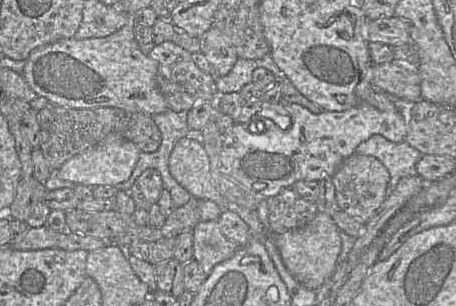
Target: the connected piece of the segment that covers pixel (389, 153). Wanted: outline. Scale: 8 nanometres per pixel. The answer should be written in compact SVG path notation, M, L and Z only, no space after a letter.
M373 135L360 143L356 153L375 157L388 170L390 180L387 196L396 188L402 178L418 175L416 164L424 156L405 140L395 143L381 135Z

